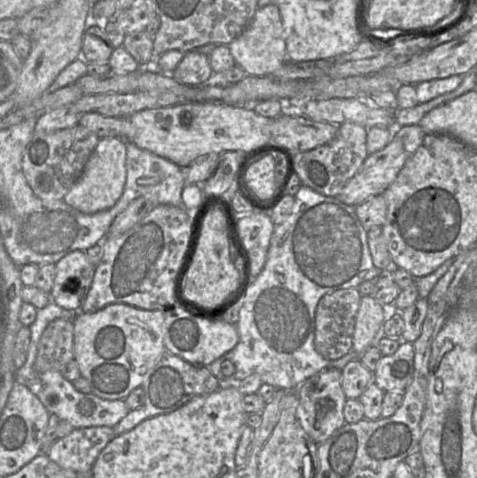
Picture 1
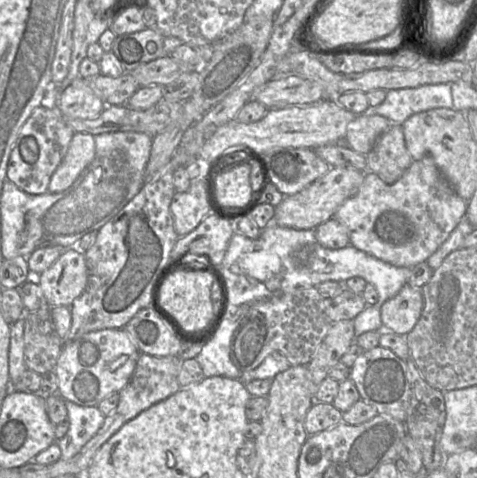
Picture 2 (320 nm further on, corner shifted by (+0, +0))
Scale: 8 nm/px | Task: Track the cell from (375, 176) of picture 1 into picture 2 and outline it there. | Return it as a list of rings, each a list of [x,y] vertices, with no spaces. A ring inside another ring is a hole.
[[[352,166],[331,167],[326,174],[299,192],[285,195],[282,201],[275,206],[271,224],[295,229],[315,229],[321,223],[332,218],[338,207],[357,191],[366,172]]]

